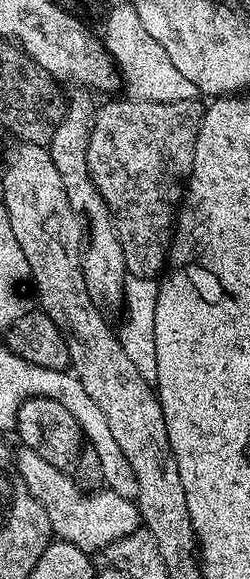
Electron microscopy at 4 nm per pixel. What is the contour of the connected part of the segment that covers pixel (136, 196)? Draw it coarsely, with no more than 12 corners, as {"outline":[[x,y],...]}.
{"outline":[[200,99],[94,111],[88,172],[130,277],[156,279]]}

